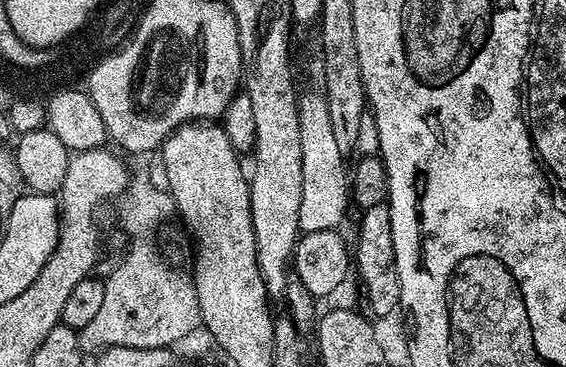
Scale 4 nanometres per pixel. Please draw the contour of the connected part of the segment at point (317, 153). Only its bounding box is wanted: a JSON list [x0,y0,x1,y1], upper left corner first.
[298,94,350,232]

